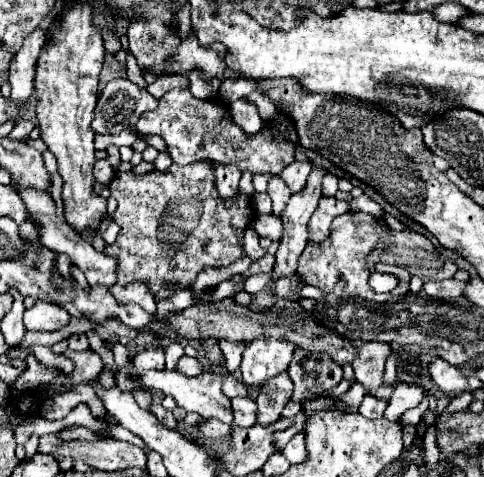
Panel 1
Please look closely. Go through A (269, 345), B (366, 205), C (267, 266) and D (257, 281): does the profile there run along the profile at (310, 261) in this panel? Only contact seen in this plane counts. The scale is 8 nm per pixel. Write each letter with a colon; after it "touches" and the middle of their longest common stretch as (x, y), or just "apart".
A: apart
B: touches (369, 215)
C: apart
D: apart

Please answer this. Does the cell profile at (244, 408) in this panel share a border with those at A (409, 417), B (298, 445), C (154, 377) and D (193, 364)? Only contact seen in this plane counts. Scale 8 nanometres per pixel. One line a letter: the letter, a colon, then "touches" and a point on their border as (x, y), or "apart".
A: apart
B: apart
C: touches (232, 412)
D: apart

